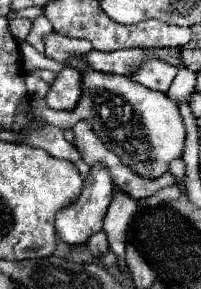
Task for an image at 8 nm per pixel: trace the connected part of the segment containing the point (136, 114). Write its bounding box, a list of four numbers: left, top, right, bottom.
[35,68,185,180]

